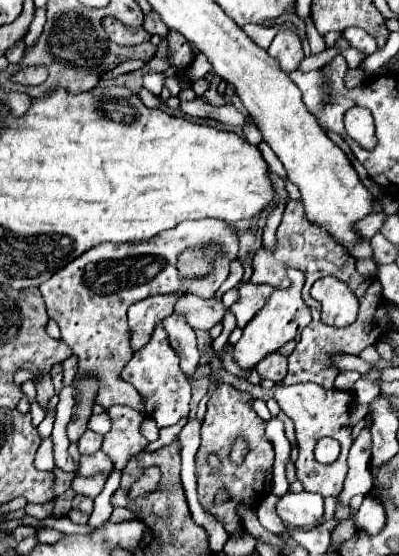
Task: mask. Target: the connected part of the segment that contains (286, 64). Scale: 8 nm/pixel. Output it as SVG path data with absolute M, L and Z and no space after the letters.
M284 25L278 29L276 37L272 39L272 43L268 47L268 53L278 59L282 71L286 71L286 73L294 71L298 67L300 59L304 57L300 37L296 35L294 29L288 29Z

